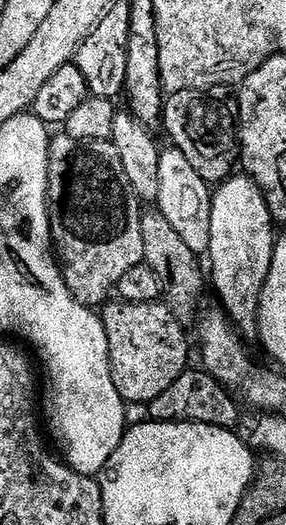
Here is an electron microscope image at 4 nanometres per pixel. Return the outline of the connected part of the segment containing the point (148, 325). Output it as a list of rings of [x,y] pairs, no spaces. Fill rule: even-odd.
[[[108,303],[101,312],[109,342],[113,386],[117,386],[117,394],[121,394],[128,405],[147,406],[153,398],[157,398],[157,394],[169,390],[181,373],[188,371],[184,325],[171,313],[166,303],[118,303]]]

